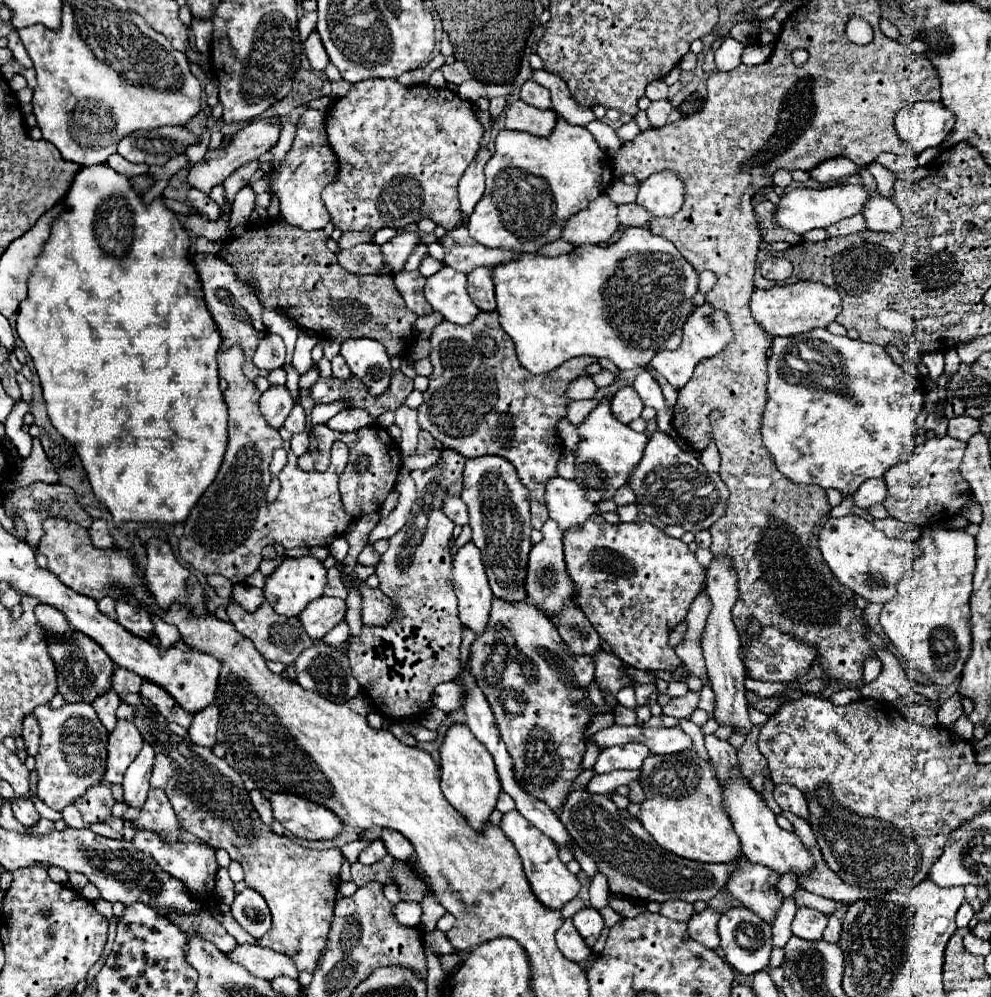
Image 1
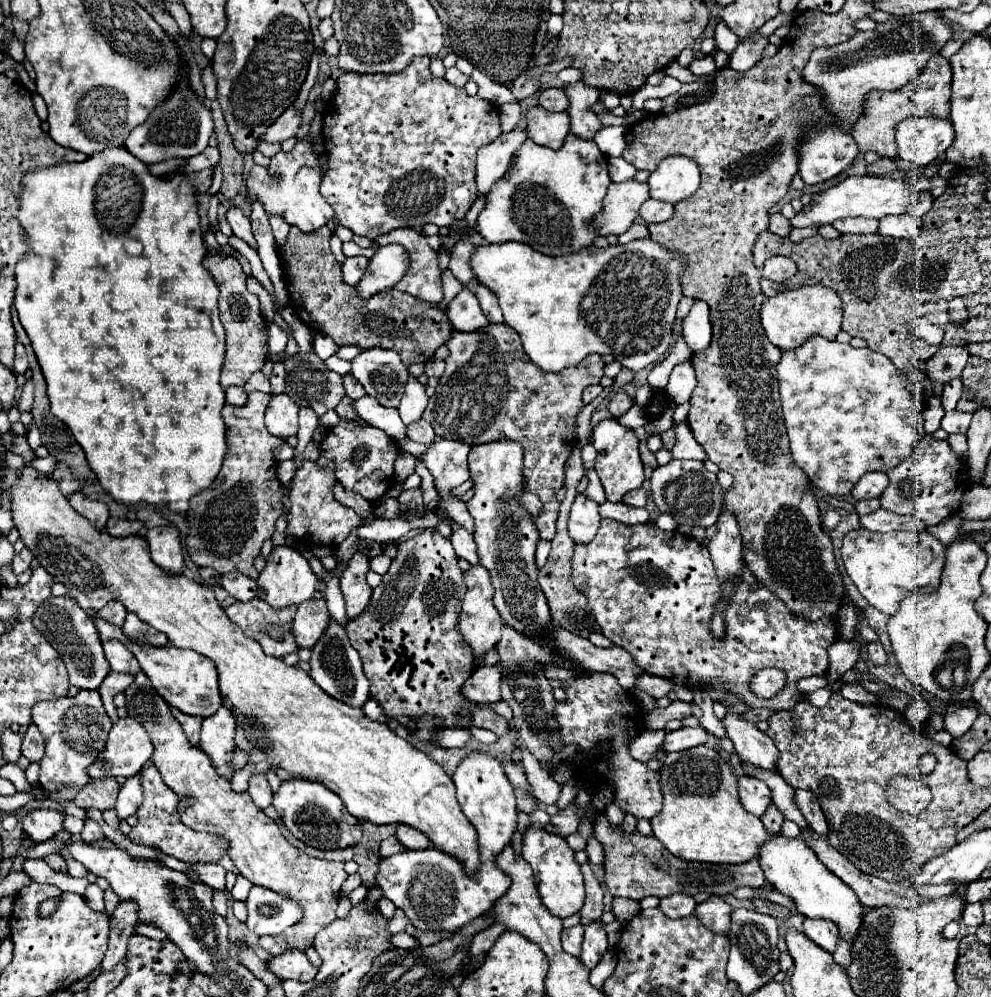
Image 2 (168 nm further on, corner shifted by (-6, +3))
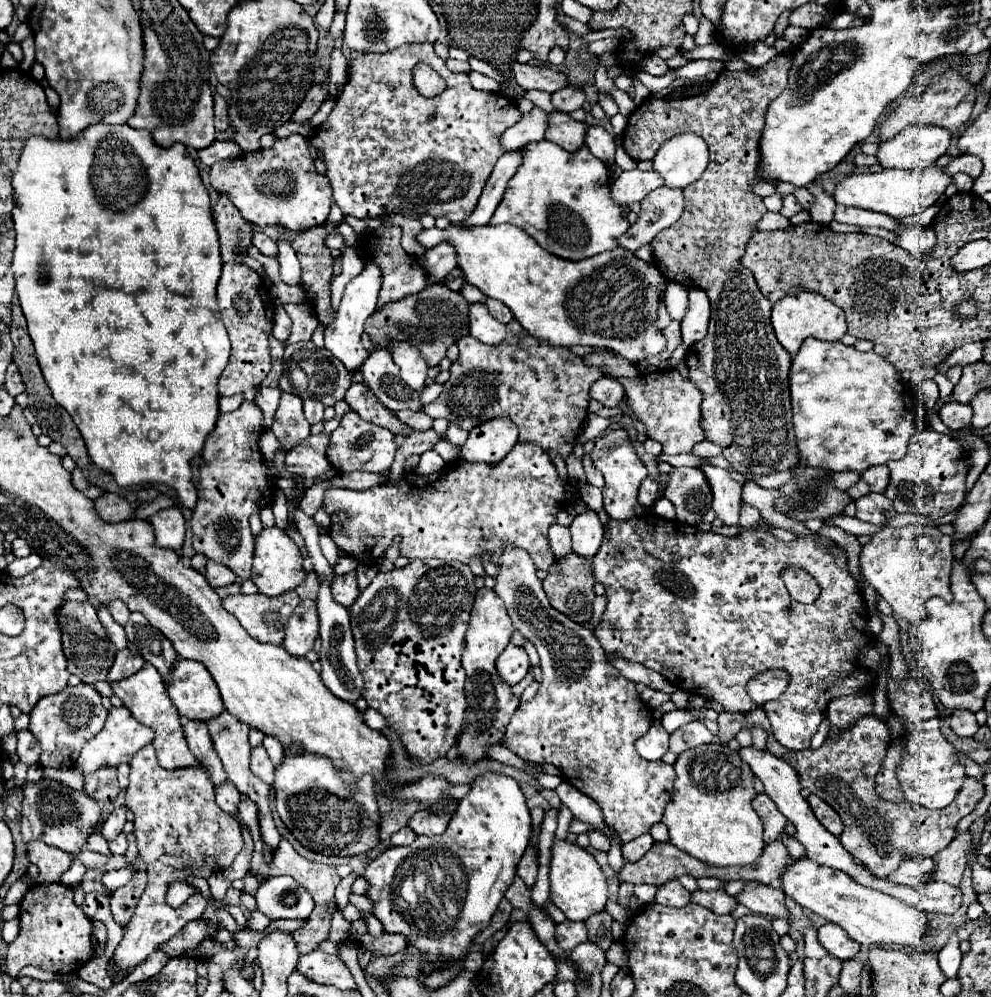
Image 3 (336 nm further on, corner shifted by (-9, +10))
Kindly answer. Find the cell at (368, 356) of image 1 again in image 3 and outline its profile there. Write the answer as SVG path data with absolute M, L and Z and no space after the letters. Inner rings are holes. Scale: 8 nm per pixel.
M374 349L362 363L364 383L390 411L422 409L420 393L412 391L400 377L400 369L388 349Z

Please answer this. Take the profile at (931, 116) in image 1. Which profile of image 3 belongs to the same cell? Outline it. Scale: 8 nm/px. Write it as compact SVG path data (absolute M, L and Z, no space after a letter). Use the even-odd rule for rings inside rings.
M908 125L892 141L886 141L886 157L880 155L880 149L876 157L886 169L906 167L922 171L948 151L951 138L948 129L936 125Z

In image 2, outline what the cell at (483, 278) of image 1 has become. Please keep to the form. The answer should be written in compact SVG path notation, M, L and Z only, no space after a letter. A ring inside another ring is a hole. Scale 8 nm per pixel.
M479 284L477 290L475 290L475 296L477 296L477 300L479 300L479 304L481 304L481 310L483 310L483 314L487 316L487 320L493 322L493 324L503 324L501 308L499 308L493 292L487 290L487 288L483 288L483 286Z

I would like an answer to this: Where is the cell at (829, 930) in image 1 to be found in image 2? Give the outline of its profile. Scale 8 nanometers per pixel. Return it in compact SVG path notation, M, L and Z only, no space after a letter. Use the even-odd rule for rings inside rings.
M839 940L839 948L837 948L837 952L833 954L833 958L835 958L835 962L837 962L843 970L847 970L847 968L851 966L851 946L849 946L845 940Z

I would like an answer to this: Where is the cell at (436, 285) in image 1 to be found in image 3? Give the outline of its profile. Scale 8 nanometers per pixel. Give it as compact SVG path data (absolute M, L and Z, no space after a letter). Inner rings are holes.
M470 303L470 335L482 343L498 345L506 335L506 325L490 317L484 303Z

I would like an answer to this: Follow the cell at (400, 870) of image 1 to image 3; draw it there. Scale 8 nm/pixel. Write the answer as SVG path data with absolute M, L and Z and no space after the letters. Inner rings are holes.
M488 771L470 783L470 791L460 799L448 829L434 837L416 837L408 847L388 847L368 867L364 877L370 883L368 899L374 903L374 915L382 921L386 933L404 933L408 943L426 955L424 971L430 973L442 959L464 959L476 933L480 933L498 909L500 899L512 885L516 865L530 843L530 811L516 779Z

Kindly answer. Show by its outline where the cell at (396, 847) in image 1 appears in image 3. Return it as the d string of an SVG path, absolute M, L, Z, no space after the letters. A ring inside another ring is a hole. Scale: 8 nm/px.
M450 803L450 807L444 809L442 813L432 813L430 809L420 809L418 813L412 815L412 819L408 821L408 827L416 835L440 835L446 831L454 811L456 811L456 803Z

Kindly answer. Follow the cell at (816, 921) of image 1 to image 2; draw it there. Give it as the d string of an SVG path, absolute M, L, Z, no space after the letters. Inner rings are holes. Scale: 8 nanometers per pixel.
M807 920L803 924L803 932L823 950L827 952L835 952L837 948L837 940L839 940L839 932L835 932L835 924L829 924L829 920Z

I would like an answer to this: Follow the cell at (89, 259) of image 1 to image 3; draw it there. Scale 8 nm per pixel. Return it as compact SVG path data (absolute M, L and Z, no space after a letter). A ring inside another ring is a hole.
M96 123L70 141L28 137L18 161L18 169L12 175L12 187L12 219L16 229L12 271L16 275L16 295L28 321L28 333L32 337L40 369L52 391L54 401L62 405L74 419L94 465L114 475L120 487L160 483L172 487L178 493L180 503L184 507L194 509L196 489L192 481L190 461L194 461L194 457L202 453L202 445L206 443L206 437L212 433L220 417L218 377L222 375L226 361L230 357L230 339L226 327L222 325L222 319L218 317L216 301L216 285L222 273L220 243L212 221L210 195L198 175L198 167L194 165L192 157L186 153L186 147L182 143L174 143L168 149L160 149L148 131L136 131L128 125Z

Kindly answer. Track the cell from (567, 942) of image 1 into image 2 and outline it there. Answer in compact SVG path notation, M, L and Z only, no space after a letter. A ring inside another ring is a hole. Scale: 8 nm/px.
M581 924L573 926L573 928L567 928L561 932L561 946L567 954L571 956L579 956L581 952L581 944L583 944L583 932L585 928Z

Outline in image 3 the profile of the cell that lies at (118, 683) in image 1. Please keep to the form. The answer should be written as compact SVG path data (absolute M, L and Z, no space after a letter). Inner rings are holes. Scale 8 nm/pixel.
M102 605L102 607L98 607L98 619L100 619L100 623L104 625L104 629L106 629L106 633L108 633L110 641L114 641L116 649L118 649L118 651L128 649L128 637L126 637L124 627L122 627L122 625L118 625L118 623L110 617L110 613L108 613L108 609L106 609L104 605Z

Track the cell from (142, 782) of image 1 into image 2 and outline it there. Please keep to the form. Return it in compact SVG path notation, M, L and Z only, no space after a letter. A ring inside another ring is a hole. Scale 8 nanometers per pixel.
M139 774L127 778L125 786L121 786L117 804L115 804L115 812L117 812L117 820L125 820L127 816L135 814L139 804L143 800L143 790L139 788Z

